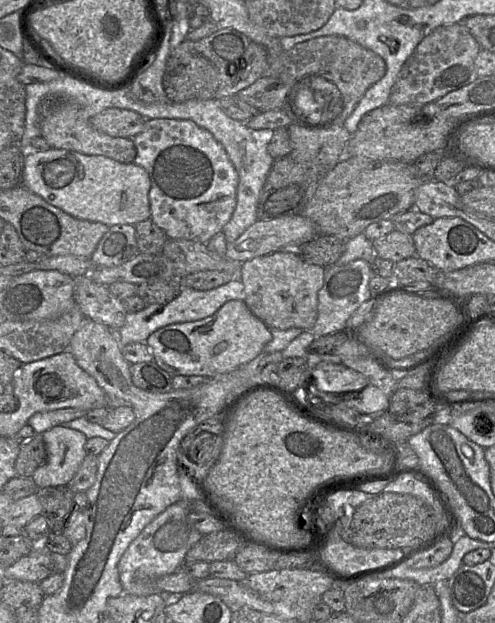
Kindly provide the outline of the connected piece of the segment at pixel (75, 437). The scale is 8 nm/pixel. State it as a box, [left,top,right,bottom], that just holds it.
[33,425,87,488]

